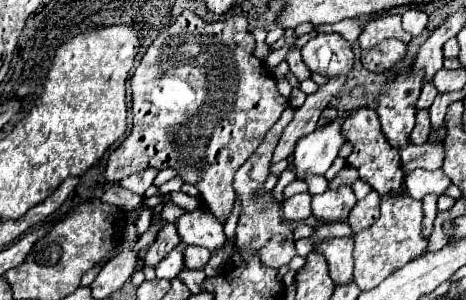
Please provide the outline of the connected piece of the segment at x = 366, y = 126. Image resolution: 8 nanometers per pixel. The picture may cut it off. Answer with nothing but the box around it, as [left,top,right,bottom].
[343,108,405,196]

